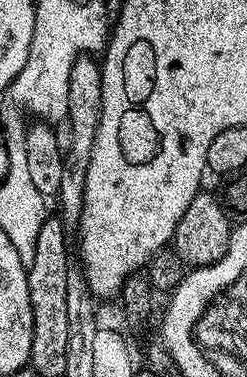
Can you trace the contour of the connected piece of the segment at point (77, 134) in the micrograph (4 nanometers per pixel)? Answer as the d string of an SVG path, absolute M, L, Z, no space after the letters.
M79 57L72 65L72 77L68 81L68 113L72 127L73 144L69 155L63 158L64 173L60 176L61 189L56 201L60 203L58 218L68 231L75 230L83 212L84 179L88 175L88 160L92 153L92 145L96 141L96 129L100 125L100 109L102 108L102 68L94 57Z

